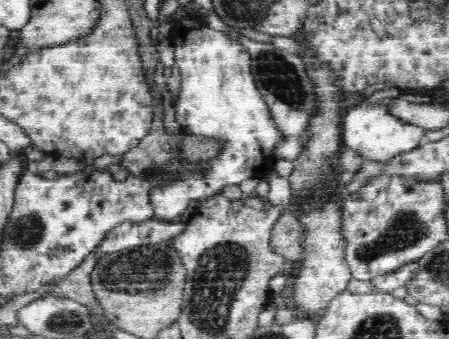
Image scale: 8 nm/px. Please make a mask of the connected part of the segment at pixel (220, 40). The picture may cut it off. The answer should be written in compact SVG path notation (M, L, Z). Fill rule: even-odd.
M183 17L183 19L172 28L172 32L169 34L169 39L174 49L174 63L179 67L179 71L181 71L181 95L179 95L179 101L177 101L177 107L175 107L175 111L177 111L177 123L180 125L181 134L187 136L203 135L205 137L214 137L222 143L221 150L223 150L217 155L217 157L215 157L215 159L208 161L205 164L201 163L197 167L197 171L193 171L193 173L185 176L181 183L171 181L171 183L164 185L163 187L153 187L150 201L154 206L154 217L157 220L173 222L179 221L179 217L183 214L185 209L187 209L188 205L196 206L196 204L202 199L221 193L223 187L227 187L227 185L238 185L241 181L245 181L245 179L253 179L253 177L263 180L268 175L268 172L273 170L273 165L275 165L275 161L277 161L277 159L274 158L275 148L281 143L281 139L284 138L284 135L281 134L281 131L279 131L277 126L273 123L271 112L269 112L269 108L267 107L265 100L262 98L262 95L258 92L257 85L254 82L254 77L250 70L251 56L245 45L239 45L239 43L227 39L221 31L213 31L213 29L209 28L207 25L199 23L198 19L195 17Z

